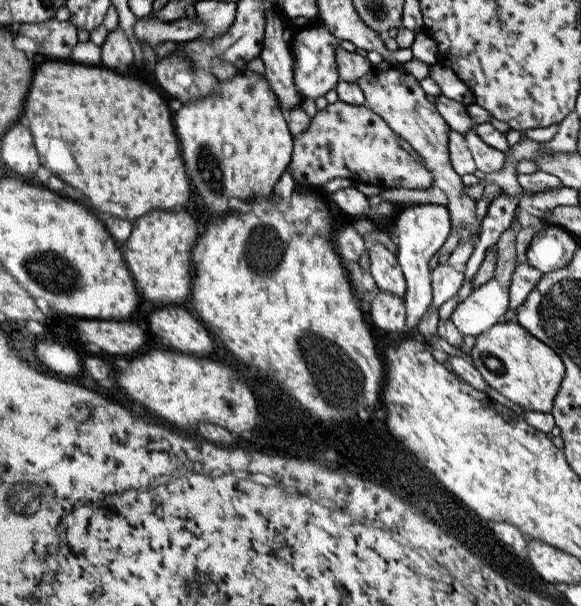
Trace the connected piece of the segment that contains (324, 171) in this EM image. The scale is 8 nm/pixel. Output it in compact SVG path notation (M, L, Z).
M340 100L329 103L311 118L308 129L294 139L289 172L297 187L324 186L334 177L346 177L354 185L372 185L382 190L432 187L433 174L400 147L394 133L379 115L365 105L352 105Z

